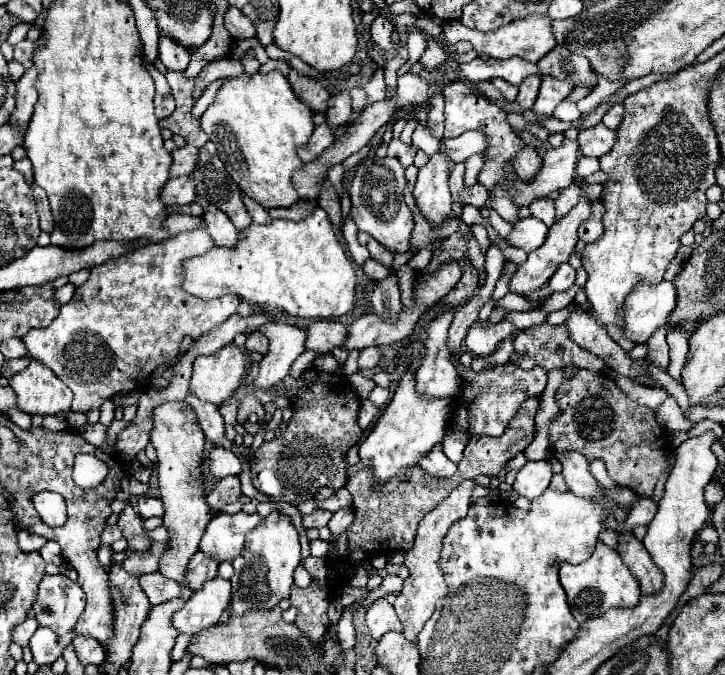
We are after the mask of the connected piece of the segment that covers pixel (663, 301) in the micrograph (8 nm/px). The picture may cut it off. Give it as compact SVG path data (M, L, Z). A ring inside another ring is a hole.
M659 282L655 286L651 284L639 284L639 288L633 290L633 294L627 298L627 302L623 304L623 326L621 326L621 332L627 340L639 344L639 342L647 342L647 338L659 328L659 326L665 326L669 322L669 316L671 312L675 310L675 304L677 304L677 292L675 292L675 286L673 282Z

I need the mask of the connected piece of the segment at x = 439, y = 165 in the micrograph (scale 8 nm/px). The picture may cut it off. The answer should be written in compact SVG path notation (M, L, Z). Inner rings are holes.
M439 152L429 158L429 164L419 170L417 184L413 190L415 204L421 216L431 224L437 226L451 214L451 192L447 186L449 180L449 158Z

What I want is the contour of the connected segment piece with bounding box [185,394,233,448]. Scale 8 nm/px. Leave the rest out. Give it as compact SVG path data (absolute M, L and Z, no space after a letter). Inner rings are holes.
M187 396L185 402L195 408L195 414L205 430L205 438L213 444L213 446L221 446L221 448L231 448L233 442L227 438L227 432L225 432L225 422L219 414L219 406L215 404L207 404L195 396Z

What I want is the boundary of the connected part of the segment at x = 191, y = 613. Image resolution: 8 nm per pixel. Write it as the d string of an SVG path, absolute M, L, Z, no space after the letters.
M219 576L205 582L205 588L193 592L185 608L173 616L173 624L183 634L195 634L219 622L223 610L231 604L231 582Z

